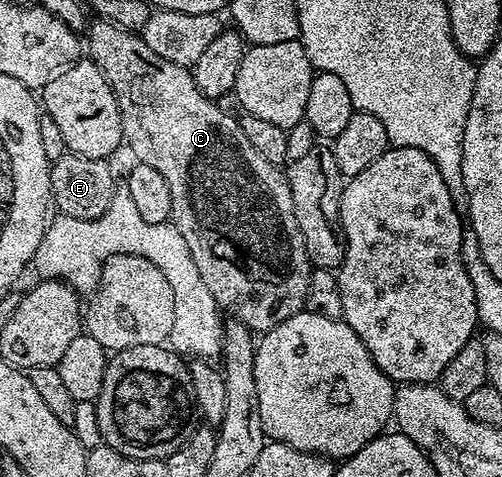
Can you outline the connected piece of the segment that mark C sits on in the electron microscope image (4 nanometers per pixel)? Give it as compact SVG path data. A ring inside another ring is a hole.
M95 18L89 24L89 35L88 55L94 64L102 70L108 85L114 91L118 102L125 146L127 148L130 146L131 153L135 155L133 158L137 162L152 165L152 169L157 169L164 176L164 181L168 184L168 193L172 193L170 219L175 229L180 233L180 237L184 237L184 245L188 245L188 253L192 253L192 261L196 261L196 269L200 269L200 277L204 280L204 285L208 285L208 293L212 293L218 308L225 312L231 320L243 323L245 327L249 327L255 333L271 331L276 325L288 321L288 317L303 311L308 297L312 264L306 252L304 237L300 233L300 225L296 221L296 213L292 205L292 189L288 185L283 168L272 165L272 161L264 161L264 157L260 157L260 153L256 153L256 149L252 149L248 137L244 137L241 122L237 118L233 119L235 116L231 112L225 111L215 100L204 97L204 93L200 93L200 89L196 85L193 74L187 68L176 65L172 61L164 61L164 57L160 57L160 53L152 53L152 49L148 49L141 34L126 31L115 23L109 23L107 19Z

